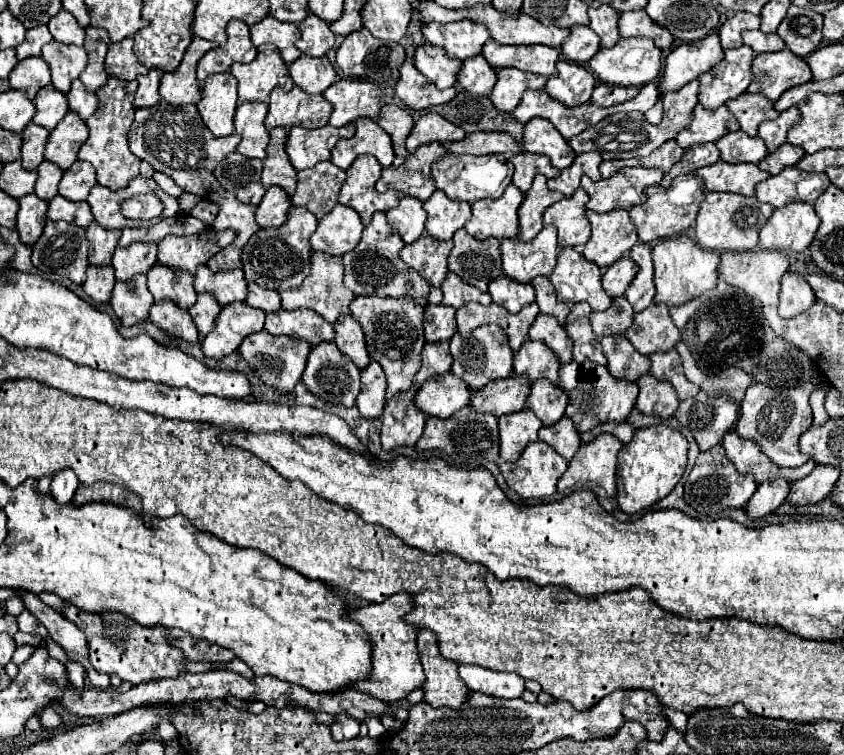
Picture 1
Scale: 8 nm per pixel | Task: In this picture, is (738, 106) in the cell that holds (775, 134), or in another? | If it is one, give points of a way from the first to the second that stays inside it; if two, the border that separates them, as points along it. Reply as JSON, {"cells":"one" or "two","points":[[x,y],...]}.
{"cells":"two","points":[[758,135],[759,124],[761,124],[761,122],[774,120],[780,113]]}

